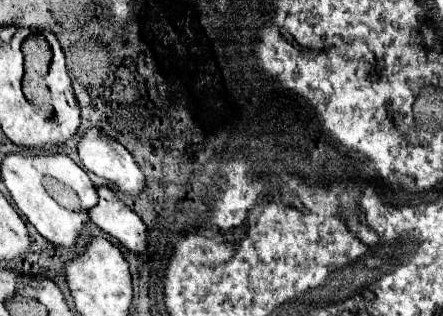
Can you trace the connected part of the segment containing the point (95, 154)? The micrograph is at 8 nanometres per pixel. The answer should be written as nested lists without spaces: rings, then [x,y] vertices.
[[[89,127],[77,143],[77,153],[79,153],[81,165],[87,171],[103,177],[109,185],[115,185],[121,193],[139,195],[145,189],[145,177],[143,177],[139,165],[133,161],[133,155],[105,131],[101,131],[97,127]]]

